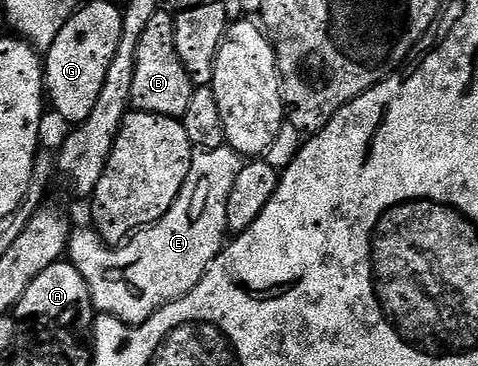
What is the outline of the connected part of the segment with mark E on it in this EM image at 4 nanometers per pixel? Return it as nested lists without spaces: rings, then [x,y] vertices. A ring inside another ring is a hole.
[[[223,145],[216,150],[195,150],[191,155],[189,176],[169,212],[154,226],[145,226],[142,230],[131,235],[122,244],[112,248],[104,242],[98,234],[72,233],[69,243],[69,261],[85,276],[85,284],[91,293],[92,307],[99,314],[111,314],[129,326],[139,326],[153,312],[157,312],[165,304],[177,301],[188,294],[205,276],[209,264],[213,264],[215,257],[223,251],[227,233],[227,201],[229,192],[233,192],[233,180],[237,180],[237,172],[241,172],[244,159]]]

